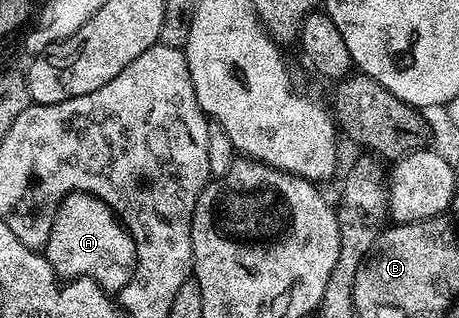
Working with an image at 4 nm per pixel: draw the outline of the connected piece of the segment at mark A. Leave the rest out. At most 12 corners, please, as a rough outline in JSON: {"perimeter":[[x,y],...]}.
{"perimeter":[[100,196],[60,203],[43,254],[110,295],[137,260]]}

